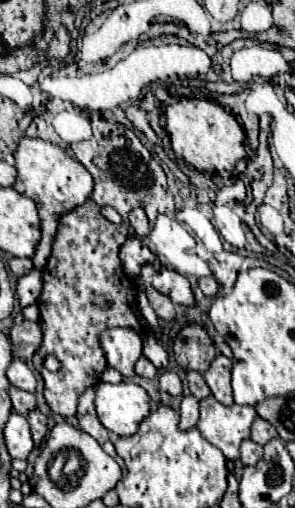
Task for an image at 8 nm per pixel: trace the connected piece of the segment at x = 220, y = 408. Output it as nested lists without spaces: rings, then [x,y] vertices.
[[[212,395],[200,401],[198,429],[204,439],[216,445],[226,459],[240,459],[240,443],[250,437],[250,425],[256,417],[250,405],[222,405]]]

